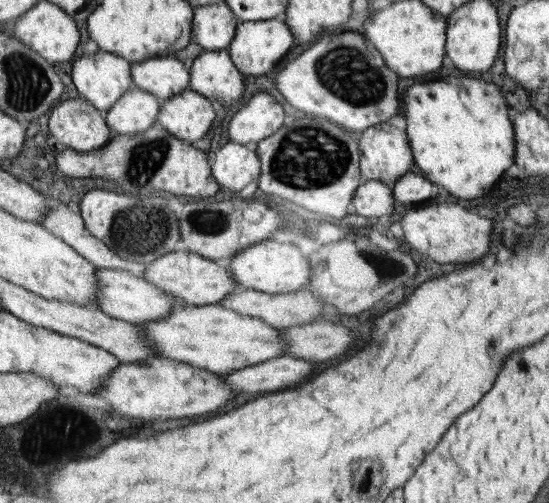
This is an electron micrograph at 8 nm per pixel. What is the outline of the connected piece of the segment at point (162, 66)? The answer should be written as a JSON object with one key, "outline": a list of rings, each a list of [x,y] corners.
{"outline":[[[159,56],[131,64],[133,86],[151,93],[163,102],[189,87],[190,73],[175,57]]]}

